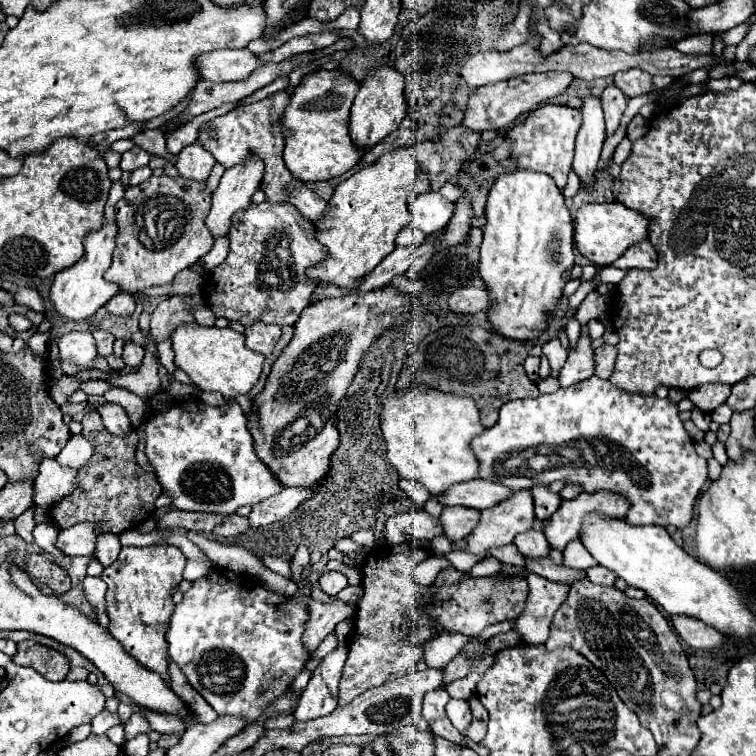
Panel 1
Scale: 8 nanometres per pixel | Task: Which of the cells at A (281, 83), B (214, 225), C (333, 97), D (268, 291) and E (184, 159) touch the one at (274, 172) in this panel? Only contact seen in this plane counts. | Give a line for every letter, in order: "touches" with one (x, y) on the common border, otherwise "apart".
A: touches (261, 99)
B: touches (246, 160)
C: touches (283, 139)
D: touches (276, 203)
E: touches (207, 150)

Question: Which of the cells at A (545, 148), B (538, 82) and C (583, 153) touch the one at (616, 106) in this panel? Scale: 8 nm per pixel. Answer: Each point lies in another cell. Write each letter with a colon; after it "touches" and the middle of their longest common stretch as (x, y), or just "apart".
A: apart
B: apart
C: touches (604, 117)

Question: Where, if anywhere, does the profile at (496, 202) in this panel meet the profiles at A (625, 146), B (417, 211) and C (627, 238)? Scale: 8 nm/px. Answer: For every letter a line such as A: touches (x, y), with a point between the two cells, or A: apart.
A: apart
B: apart
C: touches (573, 229)

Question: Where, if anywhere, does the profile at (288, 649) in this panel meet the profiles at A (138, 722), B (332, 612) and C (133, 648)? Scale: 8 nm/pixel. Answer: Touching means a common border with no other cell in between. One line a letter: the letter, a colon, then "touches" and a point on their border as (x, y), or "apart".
A: apart
B: touches (302, 636)
C: touches (165, 633)

